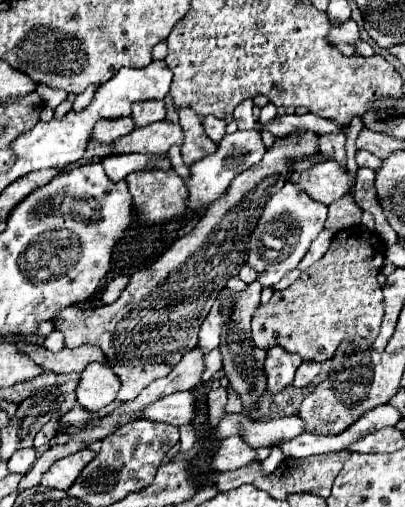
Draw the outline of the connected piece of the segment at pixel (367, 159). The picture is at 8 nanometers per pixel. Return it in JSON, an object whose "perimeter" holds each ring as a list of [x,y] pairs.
{"perimeter":[[[359,150],[357,152],[357,164],[361,168],[371,168],[371,170],[377,170],[381,166],[381,158],[373,156],[371,152],[365,152],[365,150]]]}

